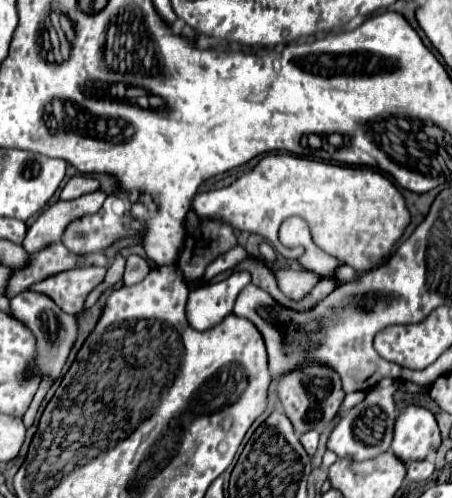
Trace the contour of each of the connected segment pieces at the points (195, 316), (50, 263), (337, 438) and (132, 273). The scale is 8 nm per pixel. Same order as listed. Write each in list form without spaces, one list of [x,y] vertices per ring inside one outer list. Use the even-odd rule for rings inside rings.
[[[237,270],[223,282],[202,284],[189,292],[185,316],[195,330],[209,330],[233,312],[235,298],[249,284],[249,272]]]
[[[53,242],[51,246],[47,246],[35,254],[29,254],[29,262],[23,268],[13,270],[5,296],[11,298],[39,280],[45,280],[53,274],[71,270],[77,266],[103,266],[105,268],[107,264],[109,264],[109,260],[103,252],[93,252],[89,256],[75,256],[63,244]]]
[[[383,378],[371,392],[367,392],[365,400],[347,410],[337,426],[333,428],[327,448],[335,452],[339,458],[351,458],[351,460],[367,460],[369,456],[377,456],[385,452],[391,446],[393,438],[393,424],[395,424],[395,404],[393,404],[393,392],[397,390],[399,382],[391,378]]]
[[[131,256],[127,258],[127,266],[125,266],[125,276],[123,276],[123,284],[131,286],[141,282],[147,276],[147,270],[131,270]]]

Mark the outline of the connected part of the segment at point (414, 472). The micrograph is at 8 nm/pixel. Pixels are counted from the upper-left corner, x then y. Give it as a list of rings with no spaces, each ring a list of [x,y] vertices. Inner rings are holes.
[[[427,458],[427,460],[419,460],[419,462],[411,462],[409,468],[407,468],[407,480],[425,480],[433,474],[435,470],[435,462],[433,458]]]

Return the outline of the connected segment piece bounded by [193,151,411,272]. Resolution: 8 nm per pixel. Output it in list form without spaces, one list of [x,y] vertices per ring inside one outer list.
[[[279,151],[264,155],[249,174],[233,184],[197,194],[193,210],[199,218],[221,218],[233,228],[261,234],[281,256],[293,260],[301,256],[301,246],[285,248],[277,232],[283,220],[301,216],[309,224],[313,242],[357,272],[369,272],[383,264],[411,222],[403,194],[379,170],[329,164]]]

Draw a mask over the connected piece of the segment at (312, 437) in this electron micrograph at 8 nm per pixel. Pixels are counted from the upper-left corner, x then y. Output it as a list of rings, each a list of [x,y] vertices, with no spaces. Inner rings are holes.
[[[309,430],[309,432],[305,432],[305,434],[301,436],[301,444],[303,444],[303,448],[307,450],[309,456],[315,454],[315,450],[317,450],[317,440],[319,440],[319,434],[317,434],[315,430]]]

